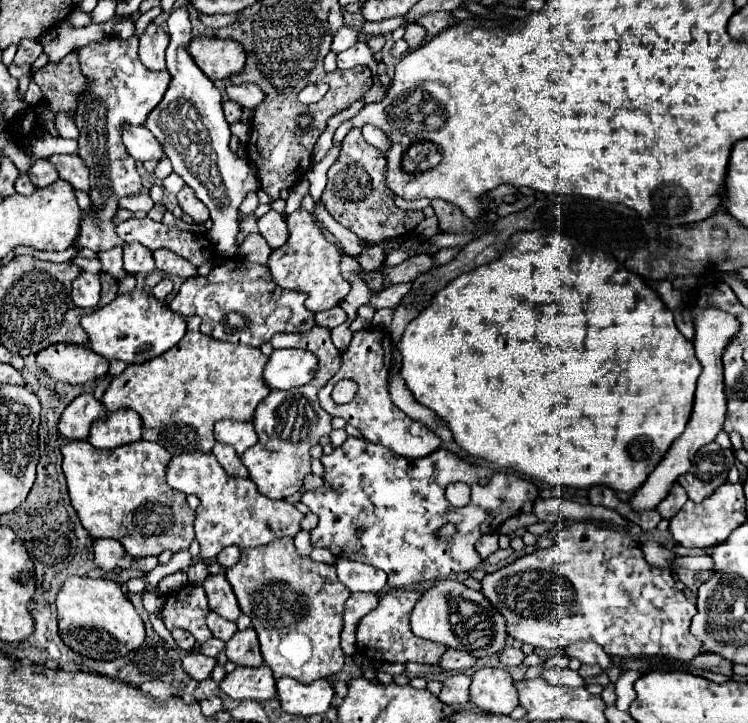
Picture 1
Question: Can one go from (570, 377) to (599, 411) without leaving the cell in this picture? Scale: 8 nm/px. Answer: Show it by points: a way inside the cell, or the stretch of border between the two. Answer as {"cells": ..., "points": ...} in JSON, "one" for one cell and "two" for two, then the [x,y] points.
{"cells":"one","points":[[579,392]]}

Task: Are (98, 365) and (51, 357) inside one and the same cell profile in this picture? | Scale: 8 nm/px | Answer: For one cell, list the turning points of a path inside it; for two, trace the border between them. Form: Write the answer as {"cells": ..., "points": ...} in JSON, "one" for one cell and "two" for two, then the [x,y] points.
{"cells":"one","points":[[99,360],[92,362]]}

